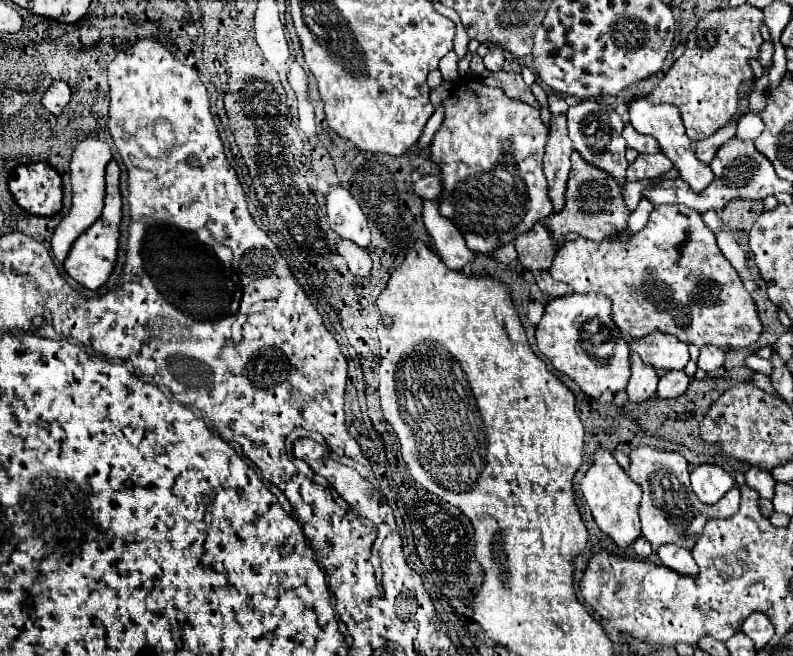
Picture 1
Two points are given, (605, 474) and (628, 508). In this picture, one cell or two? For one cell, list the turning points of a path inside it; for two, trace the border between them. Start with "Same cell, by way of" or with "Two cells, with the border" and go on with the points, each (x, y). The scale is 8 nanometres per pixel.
Same cell, by way of (610, 496)

